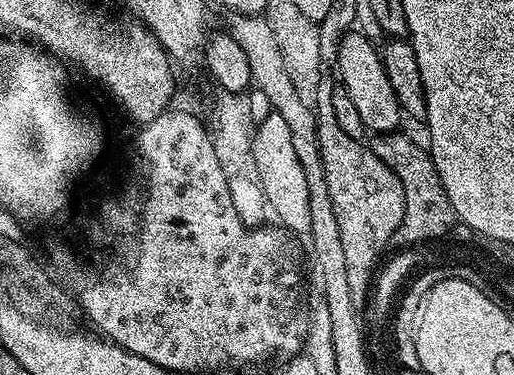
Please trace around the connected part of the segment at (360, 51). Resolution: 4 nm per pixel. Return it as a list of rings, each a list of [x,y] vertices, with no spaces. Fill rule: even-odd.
[[[351,31],[346,33],[338,42],[336,68],[338,68],[336,77],[341,88],[346,90],[348,99],[352,99],[360,119],[364,119],[366,128],[371,134],[393,133],[401,126],[398,124],[404,121],[402,106],[398,104],[396,91],[392,91],[392,83],[388,83],[381,52],[373,43],[367,38],[362,38],[358,33]]]

